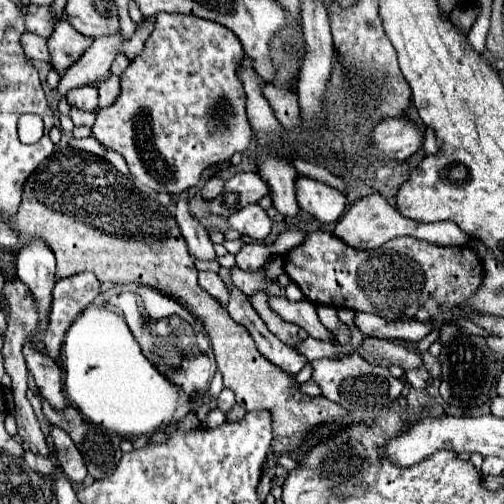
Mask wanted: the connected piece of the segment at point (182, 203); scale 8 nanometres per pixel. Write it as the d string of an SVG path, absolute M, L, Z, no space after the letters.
M182 194L176 204L176 222L182 230L182 236L184 236L188 248L190 248L190 254L194 258L200 258L200 260L214 260L216 258L206 226L198 218L194 218L188 210L186 194Z

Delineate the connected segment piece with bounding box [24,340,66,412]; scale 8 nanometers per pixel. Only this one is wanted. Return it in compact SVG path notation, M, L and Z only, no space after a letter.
M28 340L24 344L24 358L28 364L30 374L36 380L36 386L40 390L40 396L58 412L62 412L66 408L66 398L62 394L62 372L60 366L56 362L52 362L50 358L46 358L44 354L36 352L34 348L30 348L32 342Z

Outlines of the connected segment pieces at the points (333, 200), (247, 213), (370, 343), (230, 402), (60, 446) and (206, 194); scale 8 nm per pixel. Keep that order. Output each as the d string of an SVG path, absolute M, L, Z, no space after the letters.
M306 174L296 176L296 200L302 210L310 212L320 222L336 222L346 208L344 194Z
M248 204L236 214L228 218L230 228L238 230L244 236L250 236L254 240L264 240L270 234L272 220L268 218L266 210L262 210L258 204Z
M364 338L360 342L360 356L372 366L396 364L402 370L424 366L424 362L422 362L422 358L418 354L408 352L406 348L398 346L396 342L378 340L378 338Z
M224 388L224 390L222 390L222 394L218 396L218 408L220 408L222 412L228 412L234 404L236 404L234 394L232 394L228 388Z
M52 428L52 440L54 440L54 450L58 454L58 460L66 472L66 476L74 482L74 484L82 484L82 480L86 478L86 466L84 460L80 458L78 448L74 446L72 438L62 430L62 428Z
M212 176L212 178L204 184L204 188L202 188L202 198L204 198L204 200L212 200L212 198L216 198L216 196L222 192L224 184L226 184L224 178L220 178L220 176Z

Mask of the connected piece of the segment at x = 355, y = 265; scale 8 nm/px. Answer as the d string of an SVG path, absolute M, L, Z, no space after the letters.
M318 230L306 236L306 240L284 256L284 270L292 282L298 284L304 298L314 304L326 304L332 308L350 308L354 312L370 312L388 320L410 320L424 306L426 300L436 300L450 310L466 304L478 292L484 282L484 266L476 250L470 246L434 246L412 236L388 240L374 250L358 250L336 238L328 230Z

